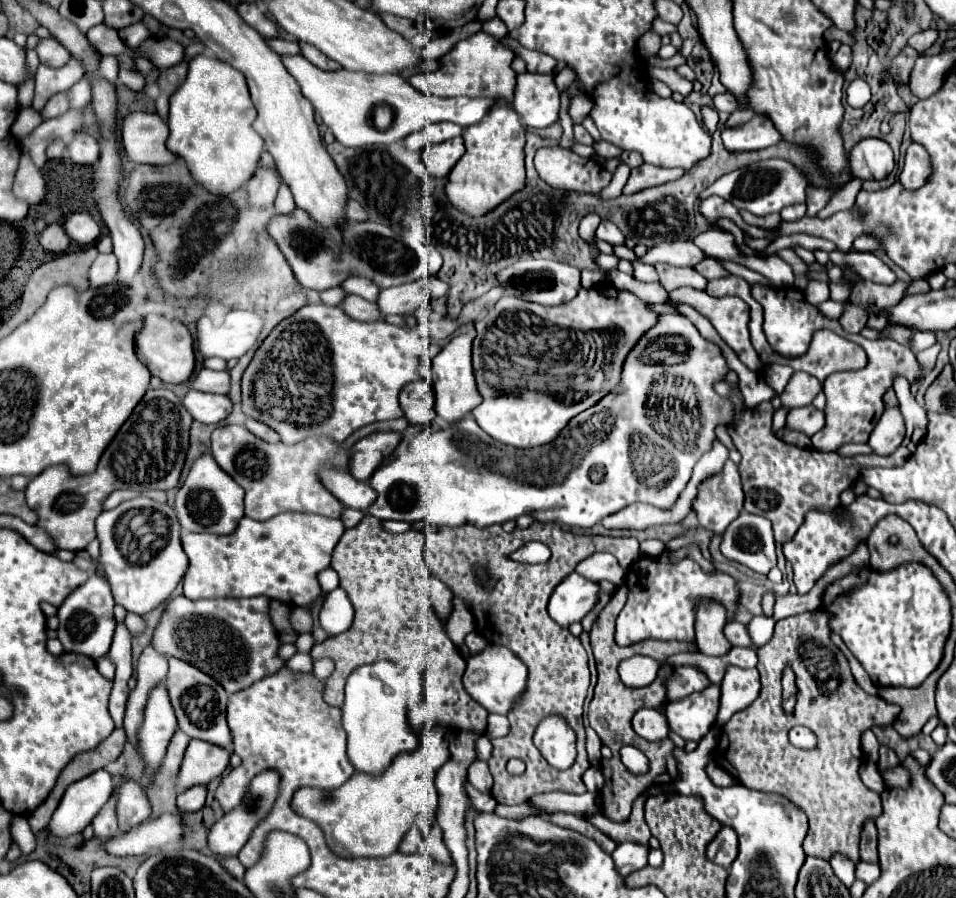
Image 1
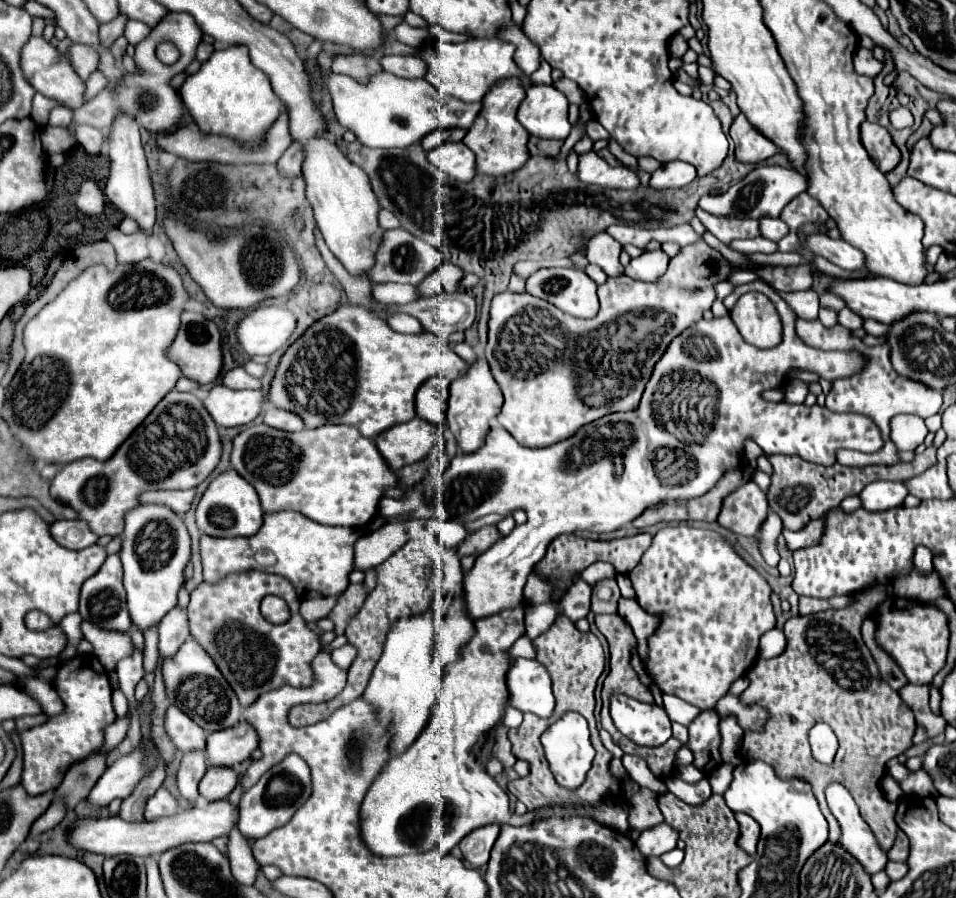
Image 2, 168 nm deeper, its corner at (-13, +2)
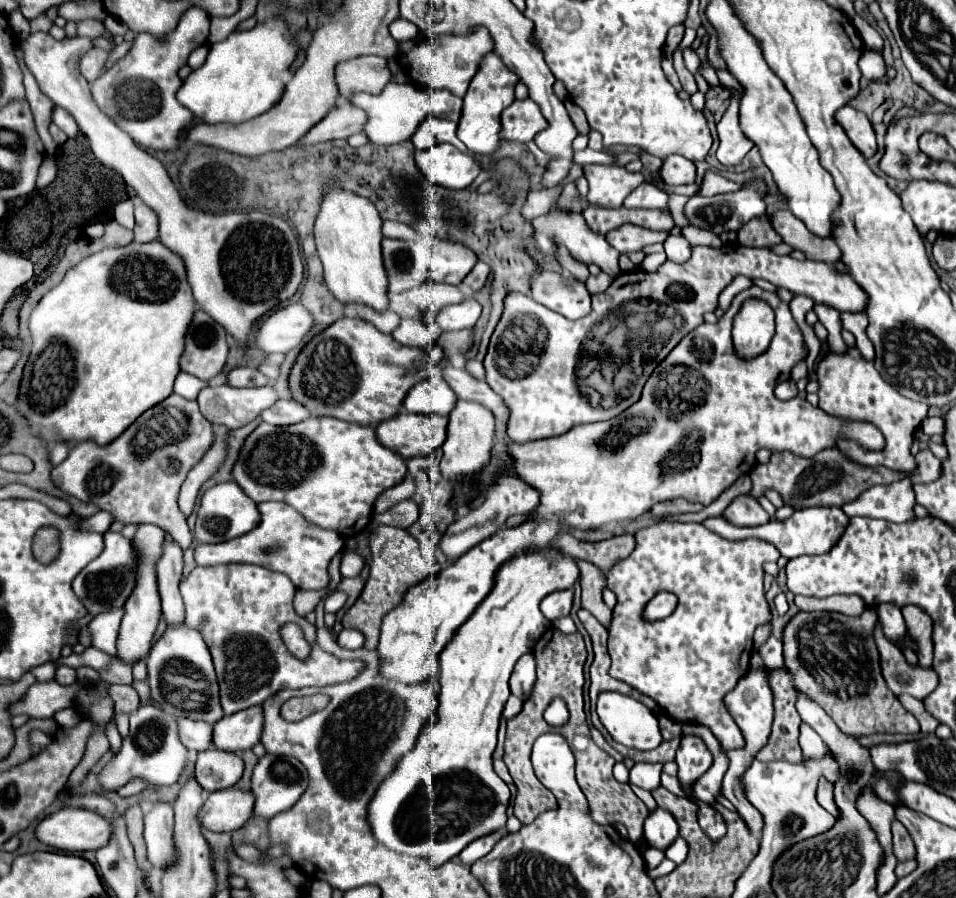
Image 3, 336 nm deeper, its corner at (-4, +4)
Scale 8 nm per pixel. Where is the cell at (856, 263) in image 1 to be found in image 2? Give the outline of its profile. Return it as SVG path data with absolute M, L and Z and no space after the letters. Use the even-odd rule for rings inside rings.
M810 234L804 238L802 246L812 252L814 256L822 256L828 262L840 266L842 270L862 270L864 268L864 256L860 254L858 248L850 246L848 242L844 242L842 238L834 240L826 234Z

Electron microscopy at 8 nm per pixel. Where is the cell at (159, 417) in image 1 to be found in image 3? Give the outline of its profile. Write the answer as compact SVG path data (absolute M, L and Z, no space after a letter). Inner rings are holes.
M171 394L143 412L109 446L91 442L77 444L69 456L53 468L51 480L65 494L81 502L97 504L123 524L157 524L185 550L191 546L191 532L177 506L179 488L187 472L205 456L215 436L211 424L201 416L197 402Z

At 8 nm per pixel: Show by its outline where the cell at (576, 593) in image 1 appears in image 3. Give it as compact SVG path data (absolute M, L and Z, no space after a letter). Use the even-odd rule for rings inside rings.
M559 590L559 592L551 592L549 596L543 598L541 610L543 610L545 618L553 622L561 616L569 616L571 604L573 604L573 590Z

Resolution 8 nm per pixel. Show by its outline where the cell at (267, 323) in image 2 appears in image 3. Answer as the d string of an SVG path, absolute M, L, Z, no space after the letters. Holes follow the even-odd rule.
M301 304L283 306L267 316L255 332L255 346L265 352L289 352L311 328L313 318Z

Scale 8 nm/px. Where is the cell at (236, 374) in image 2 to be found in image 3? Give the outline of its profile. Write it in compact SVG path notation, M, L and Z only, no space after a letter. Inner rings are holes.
M235 368L227 374L227 384L245 388L245 386L265 386L269 384L269 378L265 378L259 370L255 368Z

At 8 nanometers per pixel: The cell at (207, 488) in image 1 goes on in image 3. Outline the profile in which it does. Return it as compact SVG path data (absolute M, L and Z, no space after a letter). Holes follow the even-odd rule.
M235 480L221 482L205 490L199 512L197 512L197 524L195 524L195 538L199 542L215 544L215 542L225 542L237 536L247 534L259 524L259 510L257 504L235 484Z

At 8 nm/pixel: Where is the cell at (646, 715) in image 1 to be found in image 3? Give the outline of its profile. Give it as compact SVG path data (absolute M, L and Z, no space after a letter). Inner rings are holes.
M601 692L599 700L597 700L597 714L601 724L605 726L605 730L611 734L611 738L627 748L635 748L635 750L653 750L661 744L661 732L659 732L659 722L653 714L653 710L649 710L645 704L641 704L639 700L619 694L619 692Z

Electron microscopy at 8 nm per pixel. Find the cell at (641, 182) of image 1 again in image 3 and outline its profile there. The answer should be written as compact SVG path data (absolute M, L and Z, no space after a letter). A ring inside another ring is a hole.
M667 156L663 160L663 166L659 170L659 176L665 184L669 186L679 186L679 184L689 184L695 180L695 164L685 160L683 156Z

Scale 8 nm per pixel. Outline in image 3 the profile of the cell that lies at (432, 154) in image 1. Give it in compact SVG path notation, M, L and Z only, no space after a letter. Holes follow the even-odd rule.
M437 144L429 150L415 150L415 162L433 184L453 190L471 186L481 172L479 162L457 150L453 144Z

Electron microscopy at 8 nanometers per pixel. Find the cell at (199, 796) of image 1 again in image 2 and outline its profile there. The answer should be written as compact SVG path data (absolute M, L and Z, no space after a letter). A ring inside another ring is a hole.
M210 766L200 780L200 794L206 800L222 800L228 798L228 794L236 788L238 774L232 768L226 766Z

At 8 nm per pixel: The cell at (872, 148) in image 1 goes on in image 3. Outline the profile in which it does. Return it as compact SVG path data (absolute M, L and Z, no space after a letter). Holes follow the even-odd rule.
M845 106L837 112L837 122L843 126L843 130L847 132L849 140L855 144L855 148L865 156L865 158L873 158L877 154L877 140L875 140L875 130L869 122L869 118L851 108Z

